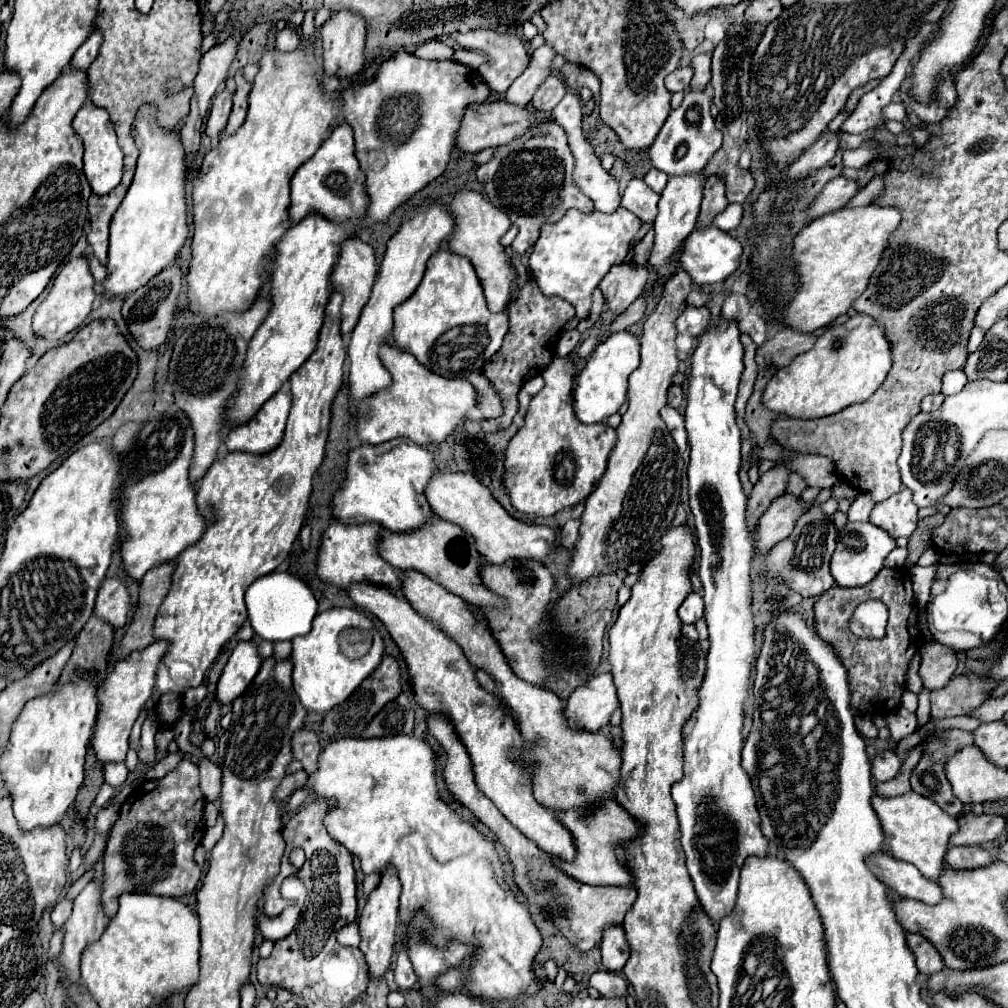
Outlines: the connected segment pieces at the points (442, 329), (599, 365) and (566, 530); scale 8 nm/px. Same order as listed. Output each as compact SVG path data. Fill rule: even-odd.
M438 250L430 256L426 264L424 278L416 292L410 296L410 300L402 302L394 310L394 342L398 348L410 352L416 356L416 360L432 370L434 374L440 374L444 378L466 378L472 372L482 370L484 362L496 354L504 342L504 336L510 328L508 312L492 314L486 308L486 300L482 294L482 286L478 282L478 276L470 264L468 258L462 258L458 254L452 254L450 250Z
M614 332L610 334L604 342L600 342L594 352L590 354L586 366L582 368L582 372L576 376L576 384L574 384L574 400L572 400L572 408L576 418L582 424L596 424L596 422L604 422L608 416L616 414L618 408L622 406L622 402L626 400L626 392L628 392L628 376L638 368L640 364L640 342L634 334L630 332Z
M568 520L568 522L562 526L560 534L562 534L562 546L564 546L566 550L572 550L574 544L576 544L574 540L578 540L578 520Z

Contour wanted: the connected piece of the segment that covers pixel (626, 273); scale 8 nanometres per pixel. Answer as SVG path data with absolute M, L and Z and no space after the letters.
M624 262L620 266L614 266L600 280L600 290L604 292L608 306L616 316L622 314L642 294L648 276L650 276L648 266L634 268L632 262Z

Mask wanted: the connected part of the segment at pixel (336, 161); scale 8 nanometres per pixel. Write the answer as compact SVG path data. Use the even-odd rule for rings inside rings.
M342 122L328 140L318 148L318 152L304 166L298 168L292 178L292 204L290 216L292 222L300 222L308 214L318 212L320 216L332 222L354 222L360 224L368 210L366 194L366 176L360 170L358 158L354 154L354 132L352 126Z

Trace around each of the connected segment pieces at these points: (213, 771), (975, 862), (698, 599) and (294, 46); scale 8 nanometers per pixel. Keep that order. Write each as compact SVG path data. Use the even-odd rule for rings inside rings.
M198 754L198 768L200 768L200 786L206 796L206 800L214 802L220 796L220 782L222 782L222 772L218 766L214 766L204 754Z
M950 846L946 862L956 868L980 868L992 862L992 856L982 846Z
M690 592L690 596L678 608L678 616L680 616L682 624L694 624L696 620L700 620L704 616L704 600L702 600L702 596L696 594L696 592Z
M284 28L282 32L276 32L276 48L280 52L294 52L300 48L300 44L302 44L302 40L294 30Z

